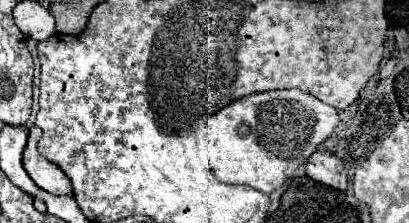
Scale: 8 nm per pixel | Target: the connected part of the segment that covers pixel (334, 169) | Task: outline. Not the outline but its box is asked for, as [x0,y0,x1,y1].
[307,152,347,190]

